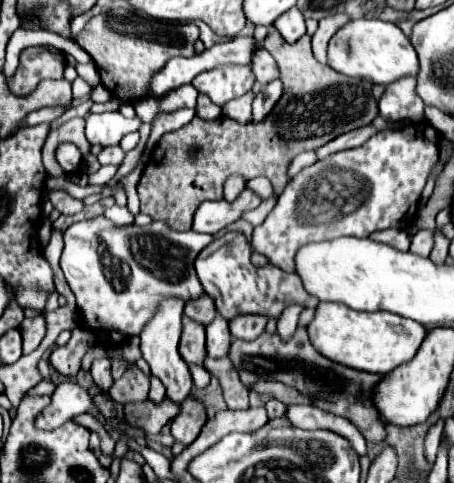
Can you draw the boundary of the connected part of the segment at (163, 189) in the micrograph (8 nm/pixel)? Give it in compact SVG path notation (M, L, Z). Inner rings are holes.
M273 27L263 45L275 57L285 87L271 115L263 123L237 123L229 117L203 121L195 117L183 129L163 135L137 187L141 213L149 215L153 221L165 221L175 231L189 231L199 203L223 199L223 181L233 173L241 173L247 181L265 175L273 183L275 193L281 195L283 187L289 183L287 167L299 153L313 151L337 135L365 127L379 115L371 83L339 75L319 63L313 57L309 35L287 43ZM189 147L197 149L195 157L189 157Z

